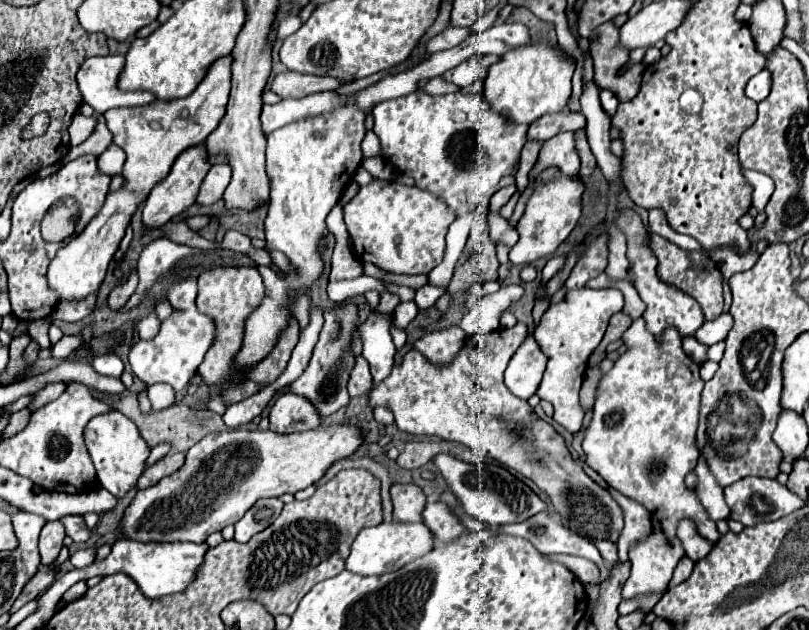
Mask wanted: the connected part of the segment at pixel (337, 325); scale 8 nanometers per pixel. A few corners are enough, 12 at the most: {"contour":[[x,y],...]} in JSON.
{"contour":[[355,305],[325,313],[291,391],[321,417],[349,403]]}

